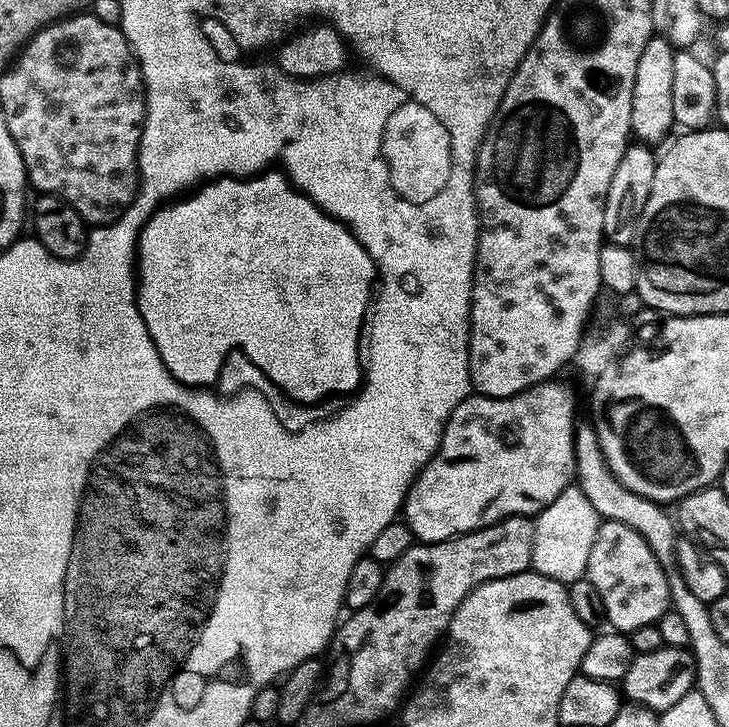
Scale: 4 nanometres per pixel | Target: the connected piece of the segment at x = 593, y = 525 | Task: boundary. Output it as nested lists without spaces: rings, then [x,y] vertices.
[[[569,486],[550,502],[535,517],[534,554],[532,568],[552,580],[558,580],[567,586],[581,579],[588,571],[590,546],[594,546],[594,534],[598,534],[598,526],[602,519],[595,512],[590,501],[577,486]]]

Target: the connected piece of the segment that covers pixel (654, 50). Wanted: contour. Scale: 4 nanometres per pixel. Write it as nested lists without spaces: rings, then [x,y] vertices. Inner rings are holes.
[[[649,35],[646,46],[638,58],[638,70],[632,75],[632,109],[630,122],[632,136],[649,146],[656,146],[659,140],[669,139],[668,131],[674,128],[674,58],[676,52],[667,35]]]

